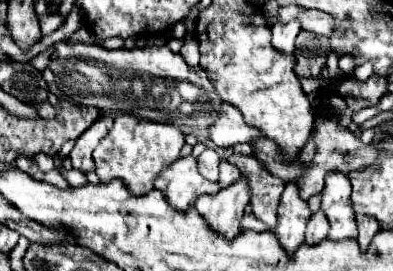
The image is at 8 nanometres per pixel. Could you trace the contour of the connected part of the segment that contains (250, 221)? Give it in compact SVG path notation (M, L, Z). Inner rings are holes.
M251 204L245 208L243 220L241 220L241 228L245 228L245 230L255 230L255 232L265 232L265 230L267 230L267 226L265 226L261 220L257 220L257 218L253 216Z

